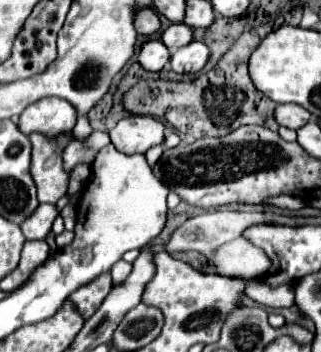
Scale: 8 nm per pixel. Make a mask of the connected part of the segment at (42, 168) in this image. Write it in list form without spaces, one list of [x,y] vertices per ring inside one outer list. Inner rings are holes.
[[[39,133],[31,137],[31,177],[35,179],[39,203],[57,203],[67,193],[69,173],[61,169],[61,153],[73,135],[63,135],[59,139],[47,139]]]

